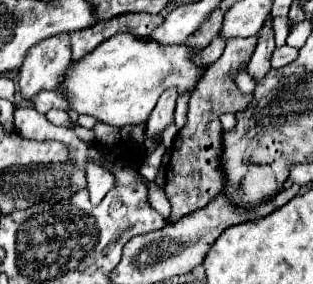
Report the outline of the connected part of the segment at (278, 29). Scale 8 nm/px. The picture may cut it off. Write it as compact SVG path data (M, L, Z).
M279 17L279 19L273 19L273 29L275 29L275 43L277 47L281 47L289 35L289 27L291 27L291 21L287 17Z

